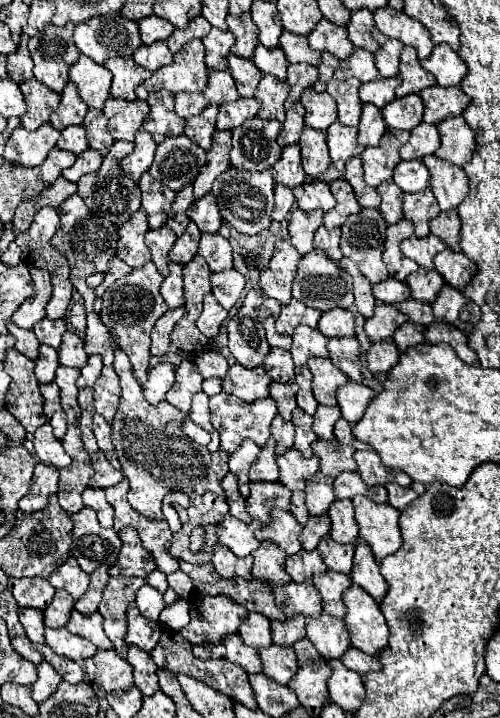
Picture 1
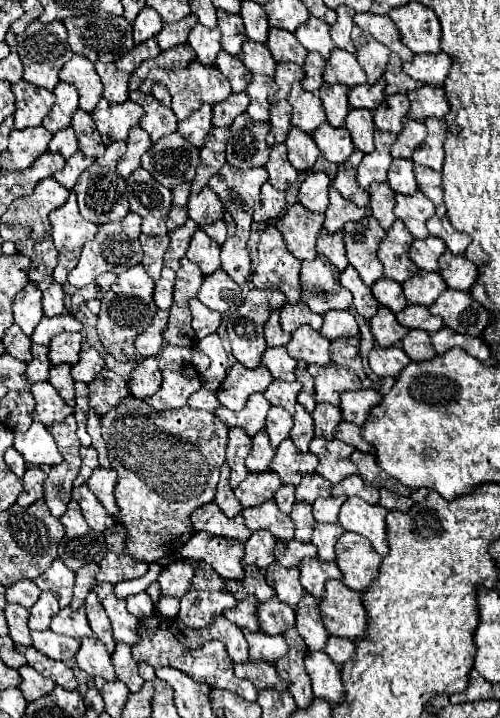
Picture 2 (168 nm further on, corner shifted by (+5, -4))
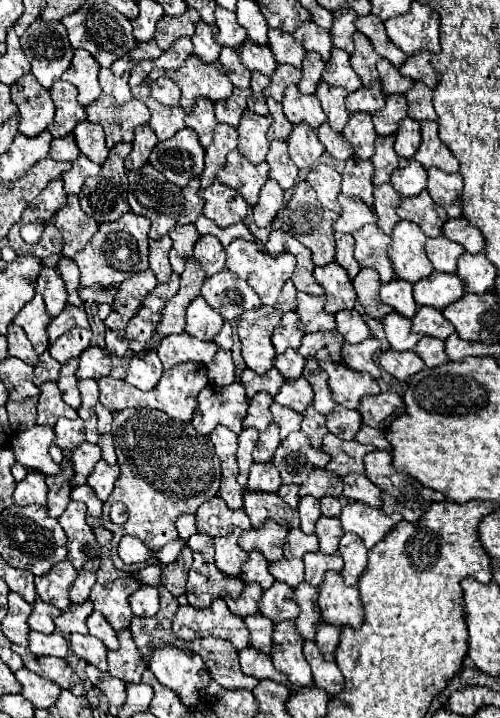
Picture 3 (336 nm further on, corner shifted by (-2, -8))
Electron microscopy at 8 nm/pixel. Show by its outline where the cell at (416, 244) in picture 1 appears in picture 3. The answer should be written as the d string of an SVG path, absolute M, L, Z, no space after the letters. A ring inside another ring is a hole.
M442 236L426 240L426 254L438 272L456 272L456 260L464 254L464 248Z

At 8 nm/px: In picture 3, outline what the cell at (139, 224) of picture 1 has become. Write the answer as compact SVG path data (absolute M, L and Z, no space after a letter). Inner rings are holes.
M132 212L124 214L116 222L100 224L90 244L86 244L86 248L78 252L74 258L74 262L80 268L80 286L92 286L92 284L114 286L124 282L132 274L144 272L148 268L148 230L150 220Z

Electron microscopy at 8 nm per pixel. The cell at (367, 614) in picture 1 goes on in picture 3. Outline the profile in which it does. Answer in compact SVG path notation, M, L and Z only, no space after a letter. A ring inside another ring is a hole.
M328 572L320 586L320 610L324 622L336 628L360 628L362 624L362 602L358 588L346 586L342 576Z

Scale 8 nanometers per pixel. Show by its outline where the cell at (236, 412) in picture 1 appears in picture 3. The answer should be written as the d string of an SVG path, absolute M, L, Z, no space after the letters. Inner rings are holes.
M260 392L250 400L250 408L248 414L242 422L244 428L256 428L258 432L262 432L264 428L268 428L268 424L272 422L272 414L270 414L270 404L272 404L272 396L268 396L268 392Z

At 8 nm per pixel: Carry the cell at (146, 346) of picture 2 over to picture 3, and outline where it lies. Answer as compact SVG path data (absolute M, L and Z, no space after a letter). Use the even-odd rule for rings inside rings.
M140 308L140 312L128 322L126 340L132 352L140 354L144 352L144 348L152 346L152 336L156 332L158 320L160 320L160 314L152 312L150 308Z

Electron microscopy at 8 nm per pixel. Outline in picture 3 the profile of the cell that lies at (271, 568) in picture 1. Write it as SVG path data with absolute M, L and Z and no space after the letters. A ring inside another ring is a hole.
M266 520L264 528L258 528L258 530L250 530L250 532L244 532L240 536L240 548L244 548L246 552L252 552L252 550L260 550L264 554L264 558L268 562L276 562L282 556L282 544L288 536L288 530L278 526L274 520Z

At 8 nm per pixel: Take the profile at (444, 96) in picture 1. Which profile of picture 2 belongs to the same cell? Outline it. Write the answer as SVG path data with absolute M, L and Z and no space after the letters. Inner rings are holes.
M423 84L421 88L407 92L409 98L409 118L413 120L425 120L429 116L443 118L445 112L449 112L449 104L443 98L443 88L441 86L431 86Z

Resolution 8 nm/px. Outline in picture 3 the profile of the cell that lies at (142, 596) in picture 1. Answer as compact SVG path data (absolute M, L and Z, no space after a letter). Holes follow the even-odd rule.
M144 586L140 590L136 590L130 596L130 606L134 616L156 616L160 604L158 604L158 588L152 586Z

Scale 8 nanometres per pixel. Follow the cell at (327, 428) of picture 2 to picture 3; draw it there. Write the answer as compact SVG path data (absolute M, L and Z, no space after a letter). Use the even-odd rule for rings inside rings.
M336 406L330 414L326 414L326 426L332 434L340 436L342 440L352 440L358 428L362 426L362 416L358 410Z

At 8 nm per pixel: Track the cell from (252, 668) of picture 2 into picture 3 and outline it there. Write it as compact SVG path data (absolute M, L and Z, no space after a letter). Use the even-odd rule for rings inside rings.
M244 648L238 652L240 654L240 666L242 666L242 672L248 674L248 676L254 676L258 680L274 680L274 682L280 682L280 684L288 684L288 678L284 678L282 672L278 672L270 660L268 654L262 654L262 652L256 652L254 648Z

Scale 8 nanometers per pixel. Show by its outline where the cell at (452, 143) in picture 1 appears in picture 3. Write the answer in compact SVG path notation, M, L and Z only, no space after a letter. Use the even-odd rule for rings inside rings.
M422 122L422 144L414 156L424 168L440 168L448 174L458 172L458 160L438 138L438 122Z

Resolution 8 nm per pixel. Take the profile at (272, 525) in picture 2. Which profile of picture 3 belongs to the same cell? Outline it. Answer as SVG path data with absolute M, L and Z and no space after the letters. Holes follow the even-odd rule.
M246 492L244 494L244 512L250 516L250 522L254 528L262 528L264 520L272 518L280 526L292 530L300 528L300 514L298 510L288 508L284 500L276 494L268 492Z

